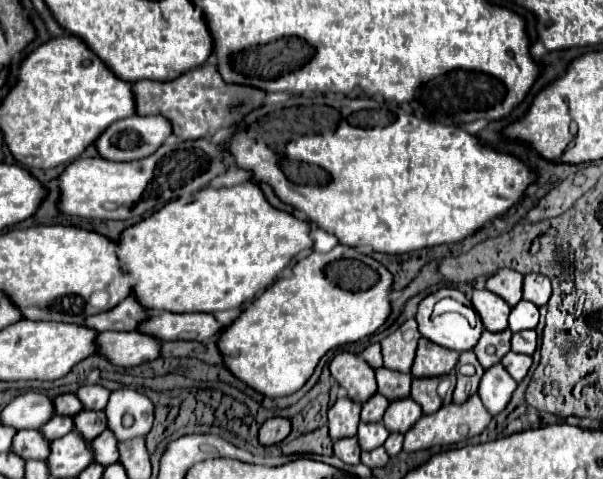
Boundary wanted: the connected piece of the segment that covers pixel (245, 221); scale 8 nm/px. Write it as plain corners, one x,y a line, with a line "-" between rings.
248,180
248,182
242,182
242,184
236,184
236,186
230,186
230,188
202,188
198,190
196,194
192,194
188,200
186,196
184,198
178,198
174,202
168,202
166,206
162,206
156,214
144,218
142,222
138,224
132,224
128,226
122,234
120,234
120,240
118,240
118,258
120,258
120,264
124,266
124,272
128,274
128,278
132,278
132,296
138,298
140,306
148,308
148,310
166,310
166,312
176,312
176,314
182,314
182,312
216,312
216,310
230,310
230,308
240,308
246,300
252,300
256,298
258,292
266,290
268,286
274,284
276,278
282,276
282,270
286,266
290,266
292,258
300,252
300,250
306,250
306,248
312,248
312,240
310,240
310,228
308,228
308,222
304,220
298,220
294,218
292,214
286,214
282,210
276,210
268,204
268,200
264,198
262,190
258,188
256,182

